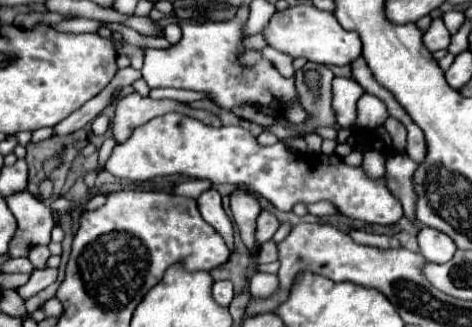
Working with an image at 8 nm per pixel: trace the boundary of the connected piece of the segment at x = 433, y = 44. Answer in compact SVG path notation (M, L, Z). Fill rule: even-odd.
M433 18L429 30L423 34L423 44L429 52L445 50L449 46L449 32L447 32L441 18Z

